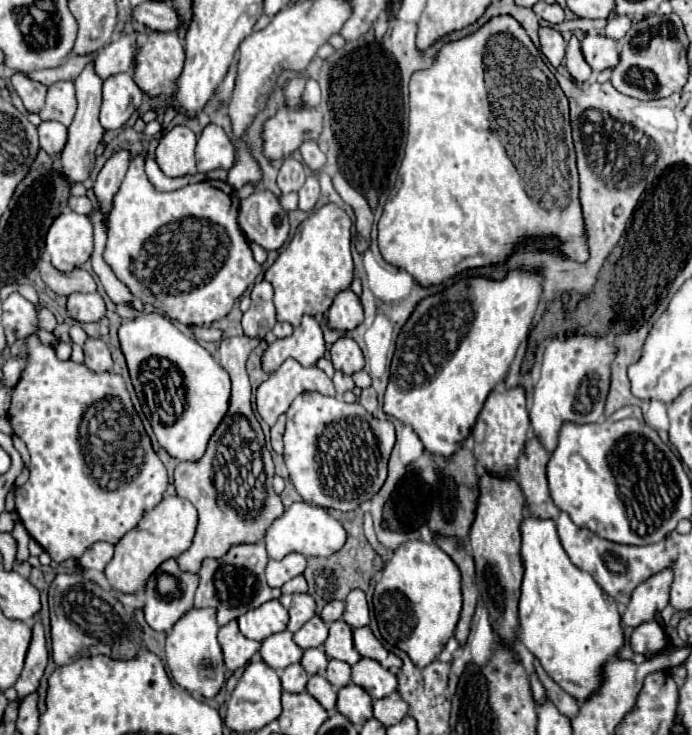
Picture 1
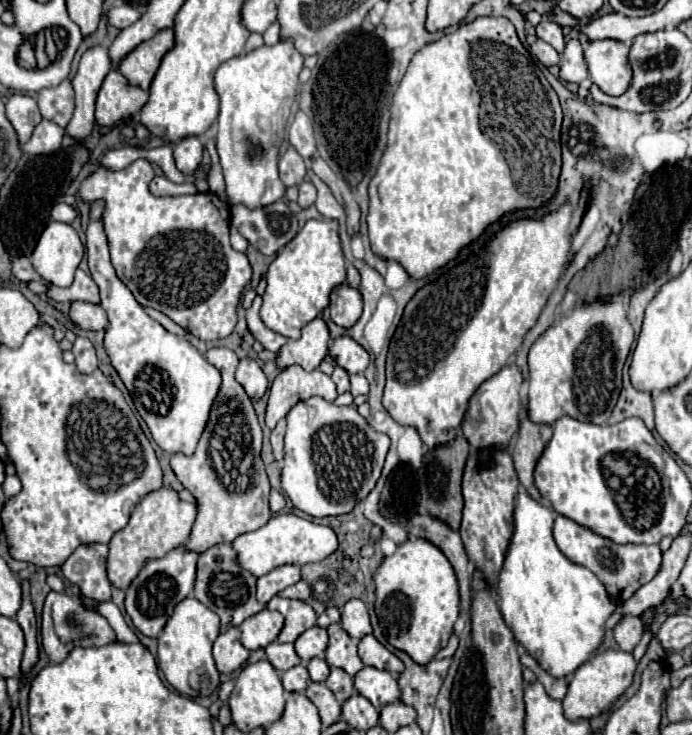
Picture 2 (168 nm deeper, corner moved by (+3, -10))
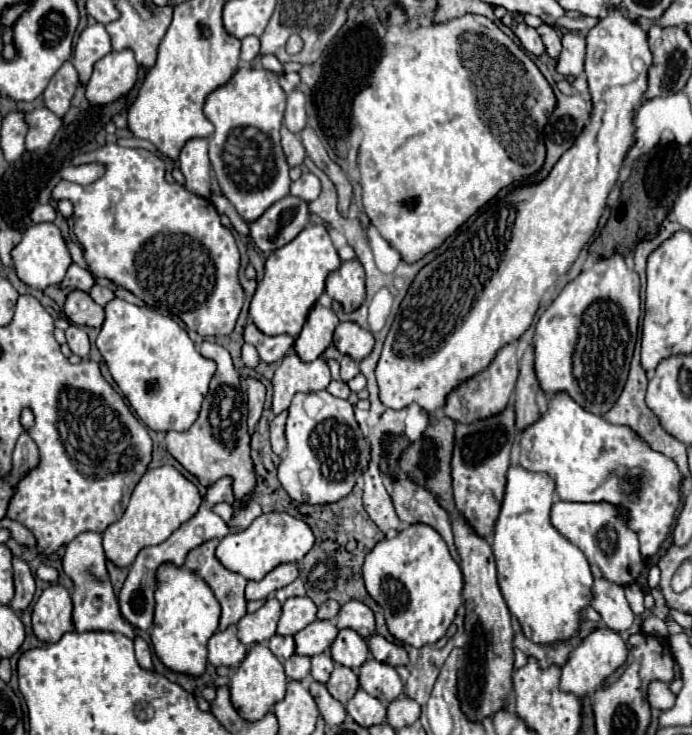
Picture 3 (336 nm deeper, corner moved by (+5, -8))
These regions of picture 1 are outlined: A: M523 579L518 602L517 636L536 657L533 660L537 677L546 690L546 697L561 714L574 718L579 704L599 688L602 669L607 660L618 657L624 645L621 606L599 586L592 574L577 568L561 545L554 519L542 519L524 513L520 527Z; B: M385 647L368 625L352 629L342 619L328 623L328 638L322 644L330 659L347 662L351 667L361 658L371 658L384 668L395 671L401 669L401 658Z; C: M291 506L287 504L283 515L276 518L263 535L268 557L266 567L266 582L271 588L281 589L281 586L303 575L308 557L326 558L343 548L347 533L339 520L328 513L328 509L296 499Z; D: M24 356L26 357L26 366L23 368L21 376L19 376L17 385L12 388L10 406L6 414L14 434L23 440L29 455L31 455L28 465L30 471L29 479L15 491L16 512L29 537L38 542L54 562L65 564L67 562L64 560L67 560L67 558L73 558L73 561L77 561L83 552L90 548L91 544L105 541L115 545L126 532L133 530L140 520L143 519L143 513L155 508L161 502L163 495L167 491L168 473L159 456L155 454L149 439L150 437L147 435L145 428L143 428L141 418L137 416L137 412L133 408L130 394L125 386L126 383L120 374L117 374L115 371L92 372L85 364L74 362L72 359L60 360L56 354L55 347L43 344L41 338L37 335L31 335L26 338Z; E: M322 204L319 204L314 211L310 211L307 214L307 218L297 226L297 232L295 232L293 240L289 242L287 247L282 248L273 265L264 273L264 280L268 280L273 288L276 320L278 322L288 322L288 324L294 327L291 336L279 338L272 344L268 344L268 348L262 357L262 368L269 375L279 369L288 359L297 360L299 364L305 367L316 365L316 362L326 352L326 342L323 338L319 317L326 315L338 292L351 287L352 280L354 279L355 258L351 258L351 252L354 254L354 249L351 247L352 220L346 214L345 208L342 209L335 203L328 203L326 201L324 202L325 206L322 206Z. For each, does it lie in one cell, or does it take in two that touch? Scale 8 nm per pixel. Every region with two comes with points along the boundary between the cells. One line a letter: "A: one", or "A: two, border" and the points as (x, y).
A: two, border (537, 658), (544, 671), (564, 691), (567, 691), (579, 702)
B: two, border (352, 629), (353, 645), (362, 657)
C: two, border (306, 558), (301, 553), (293, 551), (280, 559), (270, 559)
D: one
E: two, border (318, 318), (305, 314), (301, 318), (300, 323), (294, 327)

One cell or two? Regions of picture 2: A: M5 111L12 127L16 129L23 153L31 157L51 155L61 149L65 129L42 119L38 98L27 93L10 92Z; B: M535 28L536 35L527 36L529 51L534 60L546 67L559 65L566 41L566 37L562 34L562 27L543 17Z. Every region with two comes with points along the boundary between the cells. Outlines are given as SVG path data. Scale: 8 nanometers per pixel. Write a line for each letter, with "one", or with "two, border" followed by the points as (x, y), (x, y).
A: two, border (42, 119), (31, 133), (22, 146)
B: two, border (536, 35), (548, 43), (560, 53)

